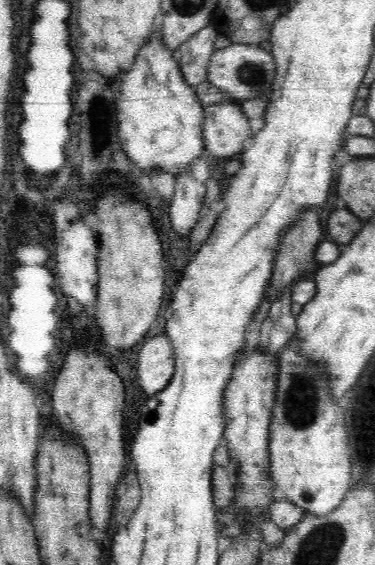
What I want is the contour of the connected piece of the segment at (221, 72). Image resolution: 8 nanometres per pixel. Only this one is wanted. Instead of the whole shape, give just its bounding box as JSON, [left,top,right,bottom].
[207,43,276,99]

